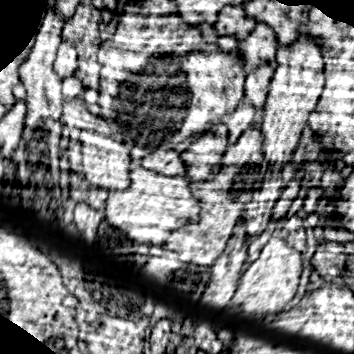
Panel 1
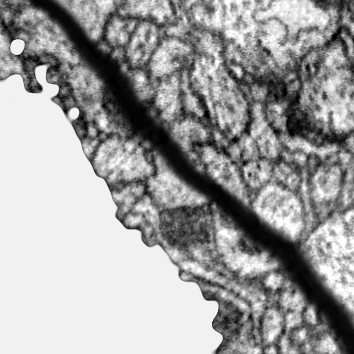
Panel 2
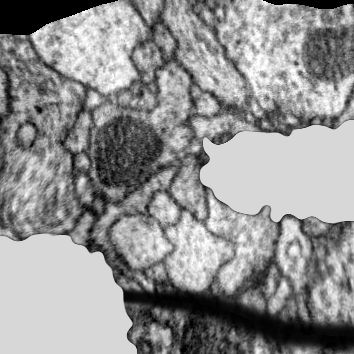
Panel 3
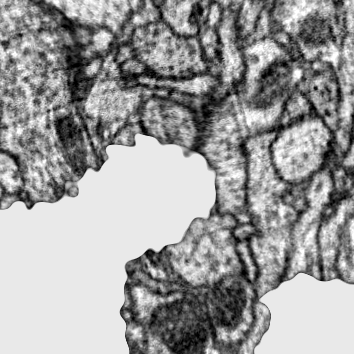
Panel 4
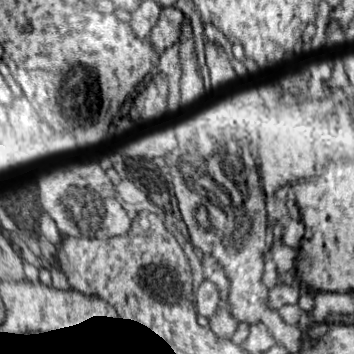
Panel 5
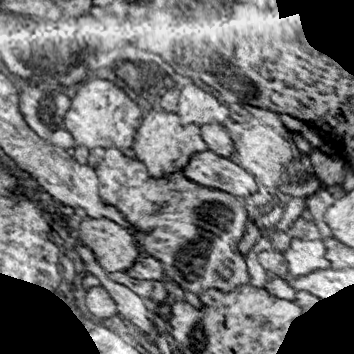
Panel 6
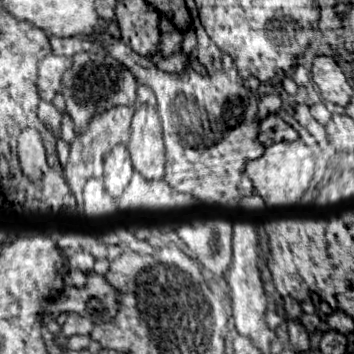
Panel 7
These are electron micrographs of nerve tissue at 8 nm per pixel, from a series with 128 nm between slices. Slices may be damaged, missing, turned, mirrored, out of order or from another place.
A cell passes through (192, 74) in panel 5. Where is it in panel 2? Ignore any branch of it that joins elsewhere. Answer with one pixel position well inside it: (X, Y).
(227, 178)

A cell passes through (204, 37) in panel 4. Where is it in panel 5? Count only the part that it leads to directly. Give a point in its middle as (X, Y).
(165, 34)

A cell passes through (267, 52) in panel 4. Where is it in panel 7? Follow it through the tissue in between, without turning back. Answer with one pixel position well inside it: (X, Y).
(206, 158)

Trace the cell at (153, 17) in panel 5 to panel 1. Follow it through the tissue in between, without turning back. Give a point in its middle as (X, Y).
(259, 48)

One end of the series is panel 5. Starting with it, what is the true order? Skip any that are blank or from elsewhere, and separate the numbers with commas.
5, 2, 1, 3, 7, 6, 4

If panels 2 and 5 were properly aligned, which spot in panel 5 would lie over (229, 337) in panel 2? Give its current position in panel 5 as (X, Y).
(170, 300)

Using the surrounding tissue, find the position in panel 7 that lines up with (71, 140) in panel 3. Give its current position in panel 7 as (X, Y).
(29, 87)

